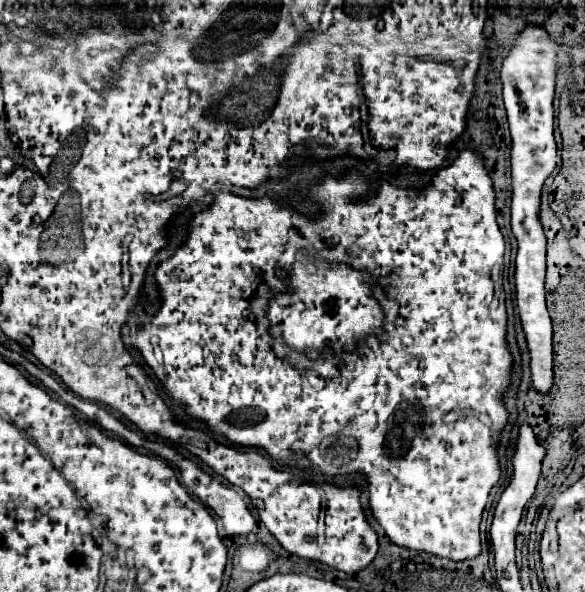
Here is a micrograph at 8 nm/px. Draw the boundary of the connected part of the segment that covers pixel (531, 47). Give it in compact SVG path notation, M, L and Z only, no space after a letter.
M527 25L513 43L501 67L503 101L511 131L511 229L519 251L515 258L517 309L529 349L529 369L539 393L549 393L553 383L553 327L545 307L545 233L539 223L539 199L545 179L555 169L557 147L553 137L553 95L557 71L557 43L539 25Z

